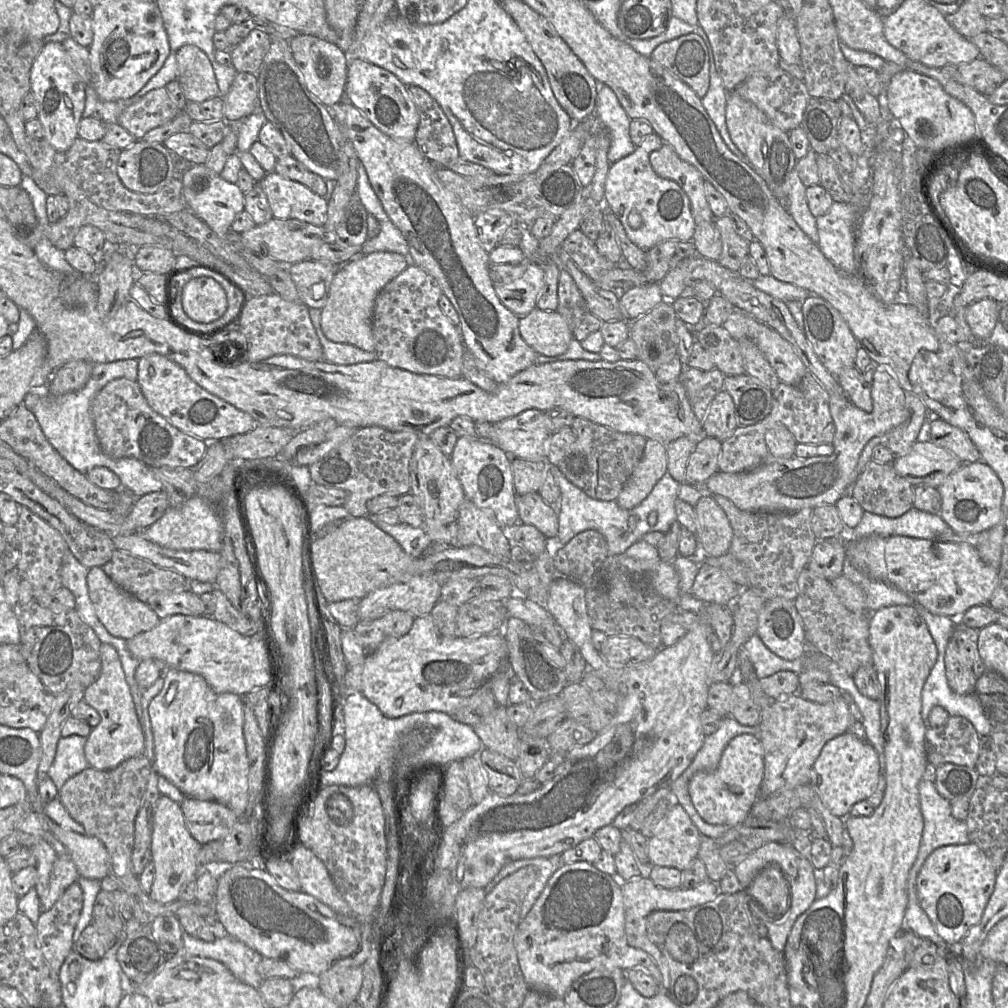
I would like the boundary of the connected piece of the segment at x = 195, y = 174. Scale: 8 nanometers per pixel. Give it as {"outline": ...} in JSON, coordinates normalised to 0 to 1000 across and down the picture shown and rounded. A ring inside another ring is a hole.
{"outline":[[[202,163],[188,164],[179,175],[184,207],[206,223],[215,233],[223,234],[234,213],[242,209],[243,192],[231,182],[220,178]]]}

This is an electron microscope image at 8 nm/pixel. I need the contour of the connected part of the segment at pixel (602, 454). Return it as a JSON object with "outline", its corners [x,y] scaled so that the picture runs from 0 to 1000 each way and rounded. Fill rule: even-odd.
{"outline":[[[570,414],[566,425],[570,429],[571,438],[553,464],[584,493],[597,497],[611,497],[638,452],[642,436],[634,431],[612,429],[575,414]]]}

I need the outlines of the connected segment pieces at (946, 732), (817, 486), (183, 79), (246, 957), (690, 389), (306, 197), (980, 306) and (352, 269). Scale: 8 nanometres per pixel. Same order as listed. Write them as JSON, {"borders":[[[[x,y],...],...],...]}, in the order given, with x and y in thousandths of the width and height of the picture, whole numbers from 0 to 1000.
{"borders":[[[[942,710],[940,714],[930,721],[920,721],[918,738],[920,754],[931,760],[938,757],[967,761],[972,745],[973,730],[965,718],[954,710]]],[[[871,361],[865,372],[864,394],[865,408],[859,409],[847,403],[834,391],[823,391],[822,405],[828,421],[828,432],[823,452],[808,452],[804,454],[763,454],[752,465],[737,469],[711,468],[698,479],[705,491],[715,491],[724,496],[731,504],[740,508],[791,508],[798,504],[809,504],[817,501],[828,501],[841,489],[845,482],[845,470],[849,465],[854,448],[860,438],[893,421],[899,415],[898,388],[878,361]]],[[[183,45],[175,52],[176,80],[187,101],[201,101],[217,95],[210,61],[192,45]]],[[[183,925],[181,933],[184,946],[218,954],[236,973],[255,983],[263,972],[256,964],[256,957],[261,949],[228,929],[202,935]]],[[[681,364],[678,366],[676,378],[679,381],[687,407],[696,419],[701,406],[711,391],[718,388],[719,372],[712,366],[696,368]]],[[[273,171],[255,180],[262,188],[271,216],[293,217],[313,224],[320,224],[324,217],[325,198],[301,183]]],[[[976,296],[961,302],[956,313],[965,333],[970,337],[979,336],[991,318],[992,301]]],[[[370,250],[360,256],[337,263],[327,282],[326,293],[318,307],[318,325],[330,339],[348,341],[372,349],[369,316],[376,290],[407,263],[405,255],[392,250]]]]}

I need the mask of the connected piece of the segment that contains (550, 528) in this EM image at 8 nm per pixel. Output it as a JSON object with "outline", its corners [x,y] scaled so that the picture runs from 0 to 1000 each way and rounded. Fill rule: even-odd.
{"outline":[[[534,488],[512,492],[515,518],[531,522],[542,535],[554,528],[554,511],[550,503],[540,498]]]}

